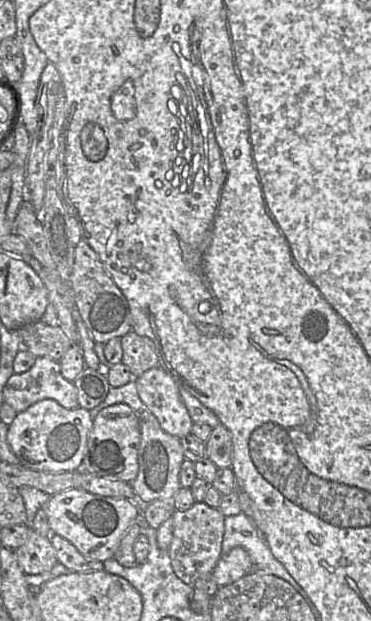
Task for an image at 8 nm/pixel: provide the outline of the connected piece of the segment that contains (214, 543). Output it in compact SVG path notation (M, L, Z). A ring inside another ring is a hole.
M195 502L186 511L176 510L172 519L172 539L168 549L172 569L185 584L193 585L198 578L212 572L223 554L225 516L216 508L211 508L203 502Z

